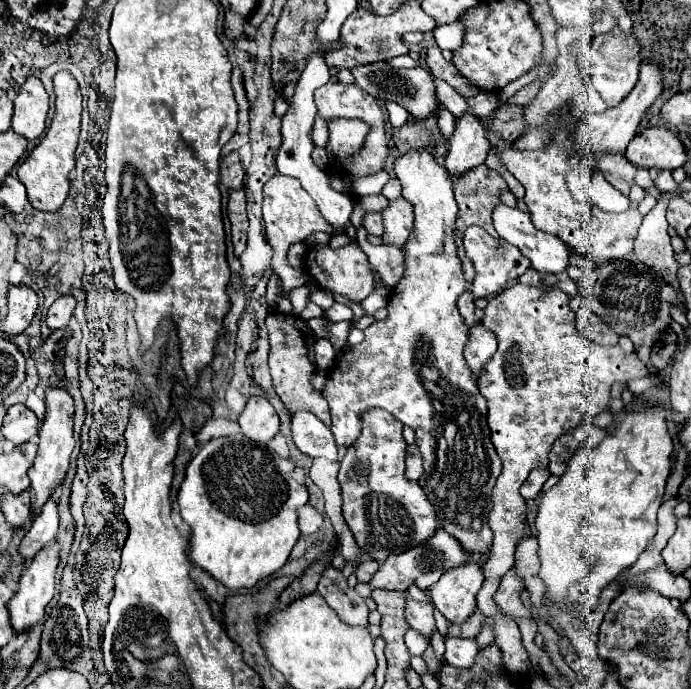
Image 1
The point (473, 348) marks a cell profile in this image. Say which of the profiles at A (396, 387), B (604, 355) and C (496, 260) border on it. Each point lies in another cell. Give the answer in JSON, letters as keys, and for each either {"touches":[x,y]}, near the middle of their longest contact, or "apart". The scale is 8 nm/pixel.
{"A":{"touches":[465,357]},"B":{"touches":[496,346]},"C":"apart"}

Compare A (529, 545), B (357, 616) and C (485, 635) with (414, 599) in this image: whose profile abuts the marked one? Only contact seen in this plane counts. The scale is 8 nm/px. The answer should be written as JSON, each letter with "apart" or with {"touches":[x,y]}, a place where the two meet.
{"A":"apart","B":"apart","C":"apart"}

